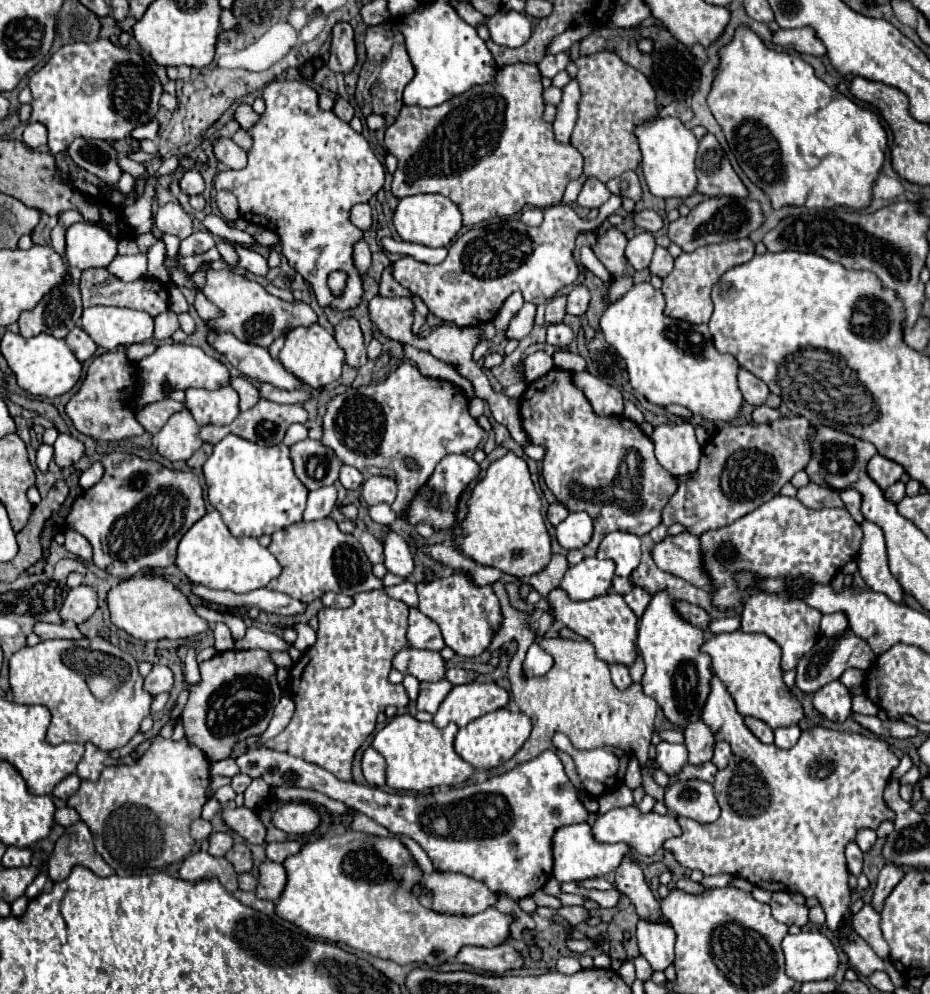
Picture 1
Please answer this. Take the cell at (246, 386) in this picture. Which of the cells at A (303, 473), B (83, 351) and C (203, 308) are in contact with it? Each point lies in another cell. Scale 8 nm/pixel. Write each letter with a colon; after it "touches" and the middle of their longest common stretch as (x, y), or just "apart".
A: apart
B: apart
C: apart

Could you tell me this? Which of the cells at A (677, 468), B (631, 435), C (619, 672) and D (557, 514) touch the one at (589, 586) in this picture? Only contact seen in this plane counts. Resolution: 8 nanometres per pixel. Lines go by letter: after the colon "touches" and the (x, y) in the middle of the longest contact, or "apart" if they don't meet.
A: apart
B: touches (582, 559)
C: apart
D: apart

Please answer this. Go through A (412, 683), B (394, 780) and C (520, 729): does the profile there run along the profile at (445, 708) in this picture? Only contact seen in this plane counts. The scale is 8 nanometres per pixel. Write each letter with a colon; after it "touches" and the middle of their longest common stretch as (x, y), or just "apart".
A: apart
B: touches (446, 725)
C: touches (482, 715)

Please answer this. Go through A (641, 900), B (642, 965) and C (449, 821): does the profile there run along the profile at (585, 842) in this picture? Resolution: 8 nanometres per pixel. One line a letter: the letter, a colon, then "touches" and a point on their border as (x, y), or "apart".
A: touches (621, 862)
B: apart
C: touches (553, 836)

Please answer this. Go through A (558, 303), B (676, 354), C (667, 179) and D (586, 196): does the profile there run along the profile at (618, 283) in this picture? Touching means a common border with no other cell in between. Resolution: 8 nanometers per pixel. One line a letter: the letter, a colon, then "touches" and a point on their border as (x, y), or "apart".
A: apart
B: touches (623, 294)
C: apart
D: apart

